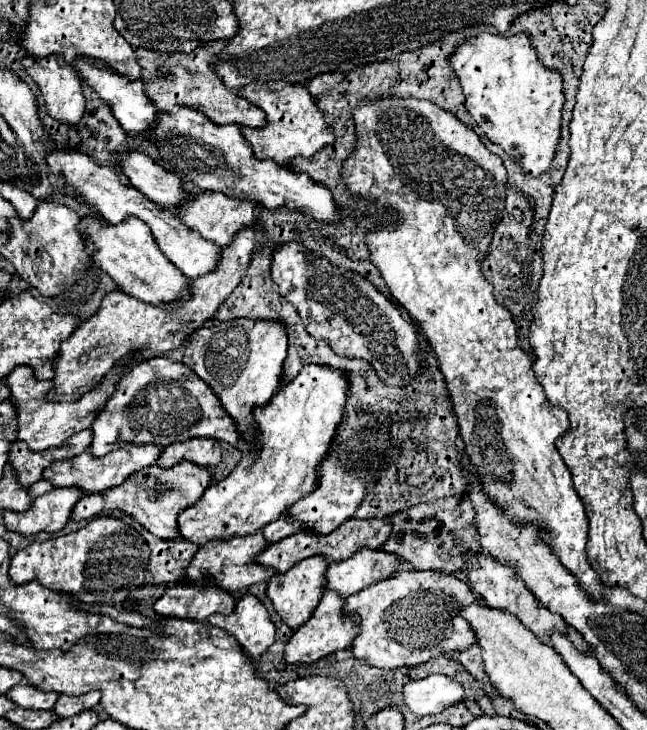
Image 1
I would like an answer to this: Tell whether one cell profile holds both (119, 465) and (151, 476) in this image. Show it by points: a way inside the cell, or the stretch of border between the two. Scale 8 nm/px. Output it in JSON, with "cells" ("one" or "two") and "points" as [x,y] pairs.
{"cells":"two","points":[[86,494],[101,492],[115,485],[120,485],[135,471],[156,464]]}

